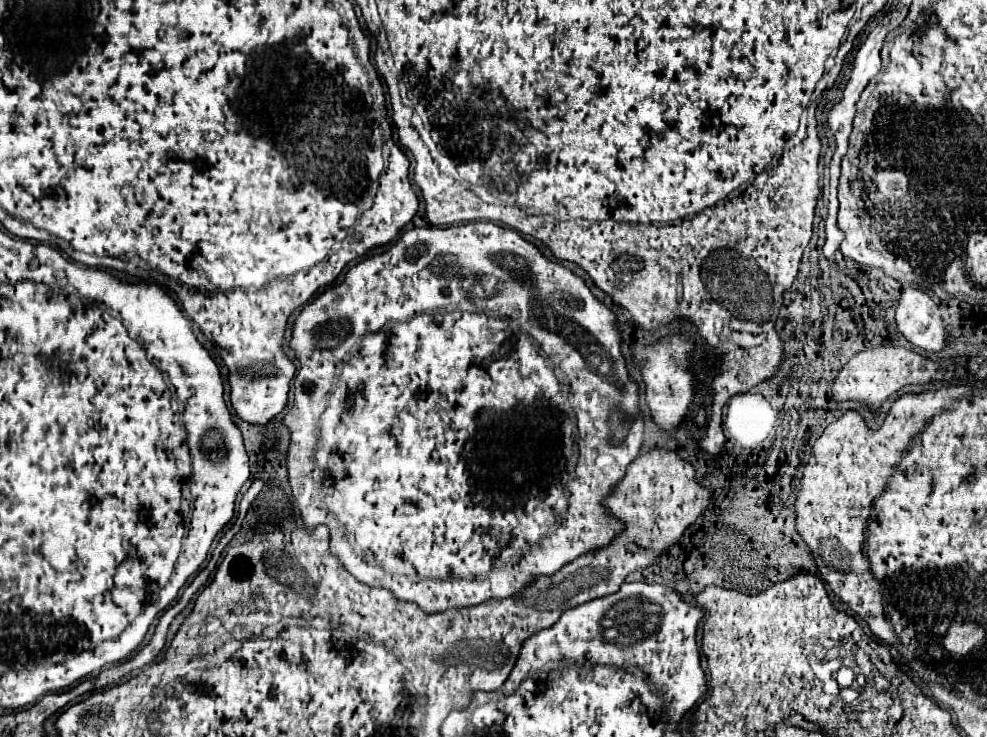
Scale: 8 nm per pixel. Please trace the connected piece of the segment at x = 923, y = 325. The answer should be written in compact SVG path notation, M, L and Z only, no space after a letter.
M906 287L896 307L898 331L914 345L930 353L940 353L950 333L944 327L940 309L932 297L918 287Z

